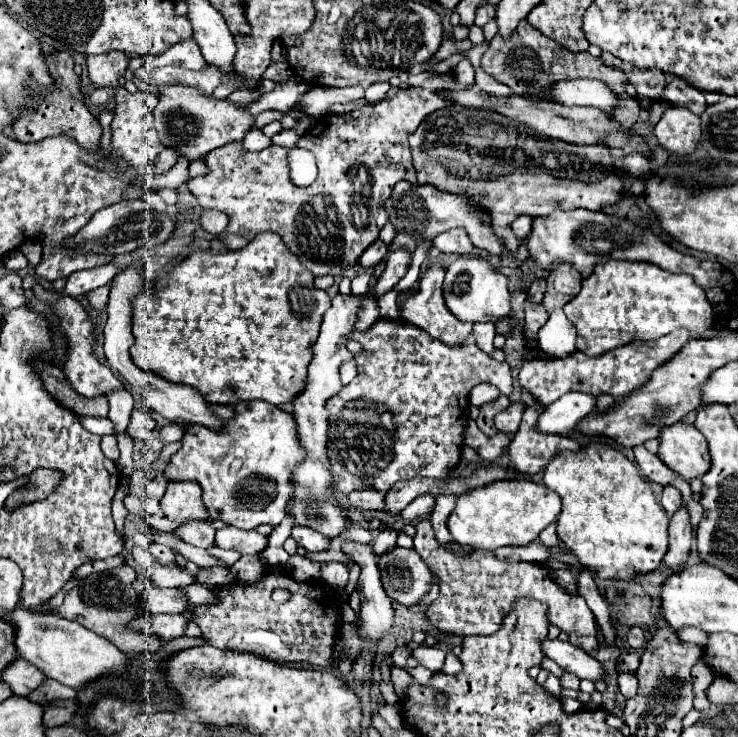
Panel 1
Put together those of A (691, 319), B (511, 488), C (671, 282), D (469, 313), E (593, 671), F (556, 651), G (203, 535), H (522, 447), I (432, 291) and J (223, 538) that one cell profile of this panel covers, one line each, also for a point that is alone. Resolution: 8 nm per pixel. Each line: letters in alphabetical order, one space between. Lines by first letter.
A C
B
D
E F
G
H
I
J

